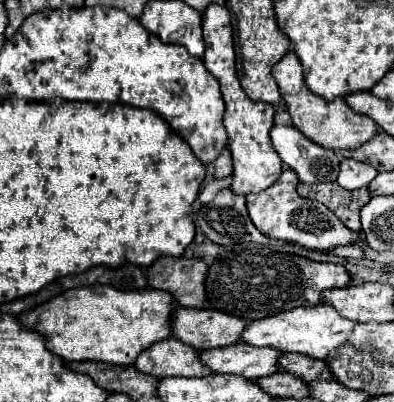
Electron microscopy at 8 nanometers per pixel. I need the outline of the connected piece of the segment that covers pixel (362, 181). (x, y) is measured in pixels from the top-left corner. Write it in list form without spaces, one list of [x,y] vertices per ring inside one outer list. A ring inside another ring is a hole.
[[[346,158],[340,162],[340,174],[338,174],[338,184],[344,190],[358,190],[362,186],[368,186],[376,178],[378,170],[372,168],[370,164]]]

